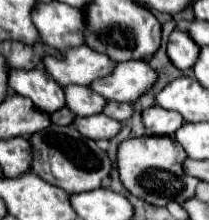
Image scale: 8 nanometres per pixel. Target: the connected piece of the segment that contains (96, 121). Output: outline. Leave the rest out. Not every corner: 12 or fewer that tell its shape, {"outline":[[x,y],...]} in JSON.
{"outline":[[99,113],[73,127],[89,139],[113,139],[121,123]]}

